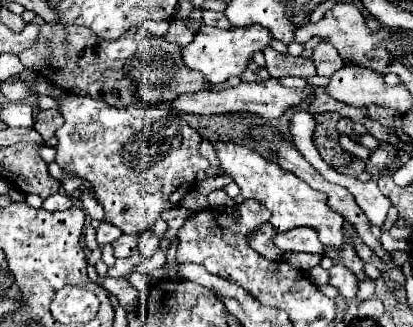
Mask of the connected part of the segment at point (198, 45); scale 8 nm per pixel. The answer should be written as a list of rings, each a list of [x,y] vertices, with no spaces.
[[[203,26],[195,34],[195,40],[183,48],[183,58],[189,68],[203,72],[211,84],[221,84],[231,76],[241,76],[247,70],[249,62],[253,60],[253,54],[269,48],[271,42],[273,42],[273,34],[269,34],[269,30],[261,26],[229,28],[229,30]]]

